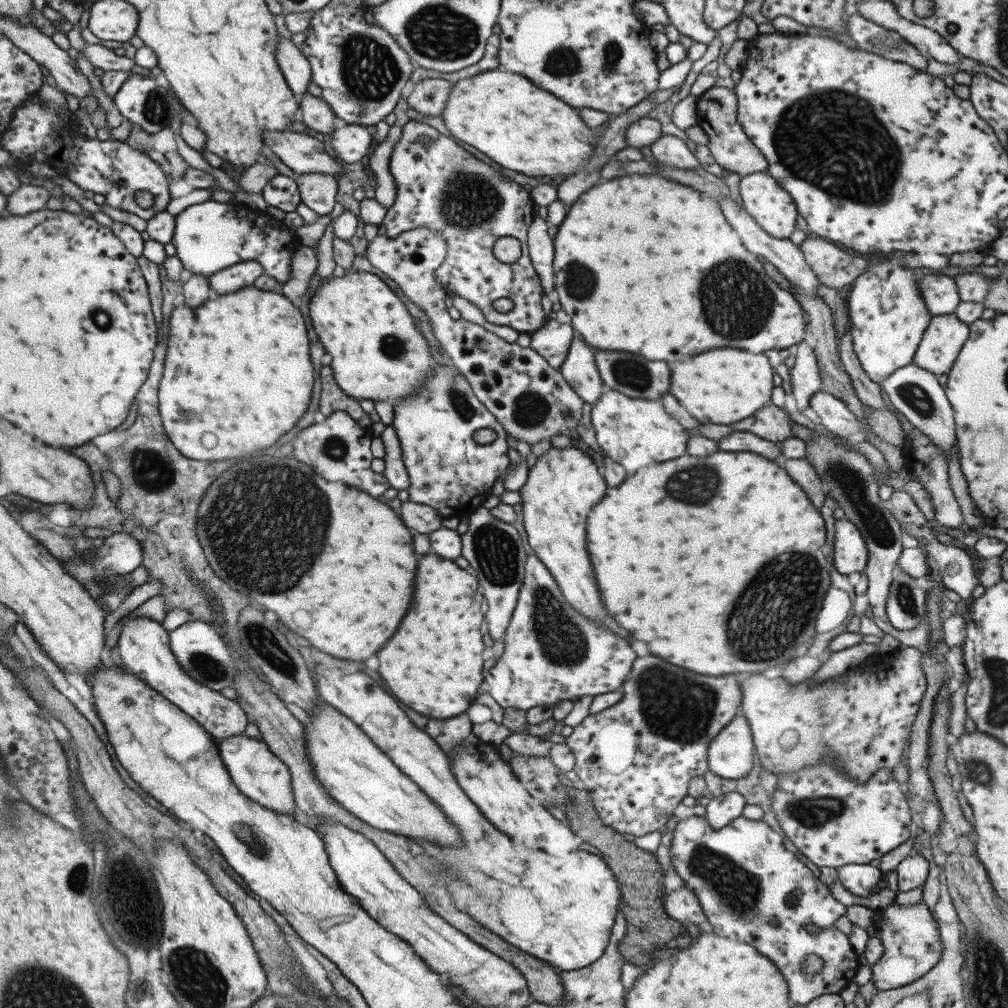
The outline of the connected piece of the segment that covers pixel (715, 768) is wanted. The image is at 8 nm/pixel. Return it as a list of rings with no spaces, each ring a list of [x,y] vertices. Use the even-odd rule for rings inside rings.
[[[737,714],[708,746],[710,772],[729,780],[749,776],[754,768],[754,747],[748,719],[743,714]]]

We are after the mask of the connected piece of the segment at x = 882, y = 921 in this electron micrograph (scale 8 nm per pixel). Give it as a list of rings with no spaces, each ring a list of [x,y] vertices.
[[[894,900],[877,914],[872,930],[877,931],[876,936],[884,945],[884,954],[871,967],[874,986],[880,991],[886,991],[916,982],[936,965],[942,955],[943,944],[937,918],[922,901],[911,908],[901,908]]]

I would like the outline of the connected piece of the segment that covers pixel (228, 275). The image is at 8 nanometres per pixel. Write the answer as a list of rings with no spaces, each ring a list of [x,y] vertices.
[[[246,260],[215,272],[208,277],[214,295],[230,295],[254,285],[256,278],[262,276],[262,264],[256,260]]]

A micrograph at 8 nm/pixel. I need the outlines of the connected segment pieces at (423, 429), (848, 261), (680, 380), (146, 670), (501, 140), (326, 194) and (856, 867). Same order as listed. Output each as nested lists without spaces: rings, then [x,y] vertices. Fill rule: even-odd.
[[[437,365],[432,374],[428,374],[424,386],[416,396],[394,402],[394,422],[402,460],[408,473],[409,500],[421,505],[432,507],[443,518],[468,518],[491,494],[492,486],[499,476],[506,473],[510,465],[508,457],[508,433],[502,424],[476,398],[465,376],[460,374],[453,365]],[[492,429],[497,433],[494,441],[480,444],[474,441],[476,430]]]
[[[806,236],[799,249],[821,284],[830,289],[850,288],[858,275],[870,265],[864,256],[854,257],[843,251],[839,244],[823,240],[820,236]]]
[[[718,348],[674,364],[670,393],[704,424],[734,424],[754,416],[764,404],[770,403],[774,387],[774,369],[764,354]]]
[[[130,614],[122,616],[118,622],[120,621],[123,621],[123,627],[115,652],[134,675],[194,718],[216,742],[230,736],[244,734],[248,726],[248,715],[242,709],[242,705],[236,699],[226,698],[220,691],[197,683],[192,680],[192,677],[186,675],[186,671],[180,667],[176,655],[170,649],[169,632],[164,626],[144,616],[132,618]]]
[[[496,68],[460,79],[453,85],[446,108],[440,115],[454,138],[474,146],[504,169],[514,170],[526,176],[570,178],[576,172],[580,172],[594,154],[594,144],[600,138],[596,138],[594,132],[586,126],[576,108],[566,104],[555,94],[538,88],[527,80],[528,78]]]
[[[310,172],[296,175],[300,199],[319,216],[330,214],[337,196],[337,180],[330,174]]]
[[[846,864],[836,870],[842,886],[860,898],[871,896],[872,890],[883,880],[880,868],[869,864]]]

